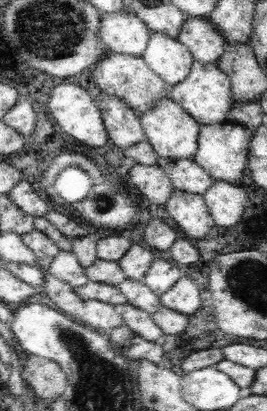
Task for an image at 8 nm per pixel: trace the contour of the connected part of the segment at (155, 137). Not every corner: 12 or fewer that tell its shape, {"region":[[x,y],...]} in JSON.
{"region":[[172,98],[140,114],[153,151],[194,159],[200,124]]}

